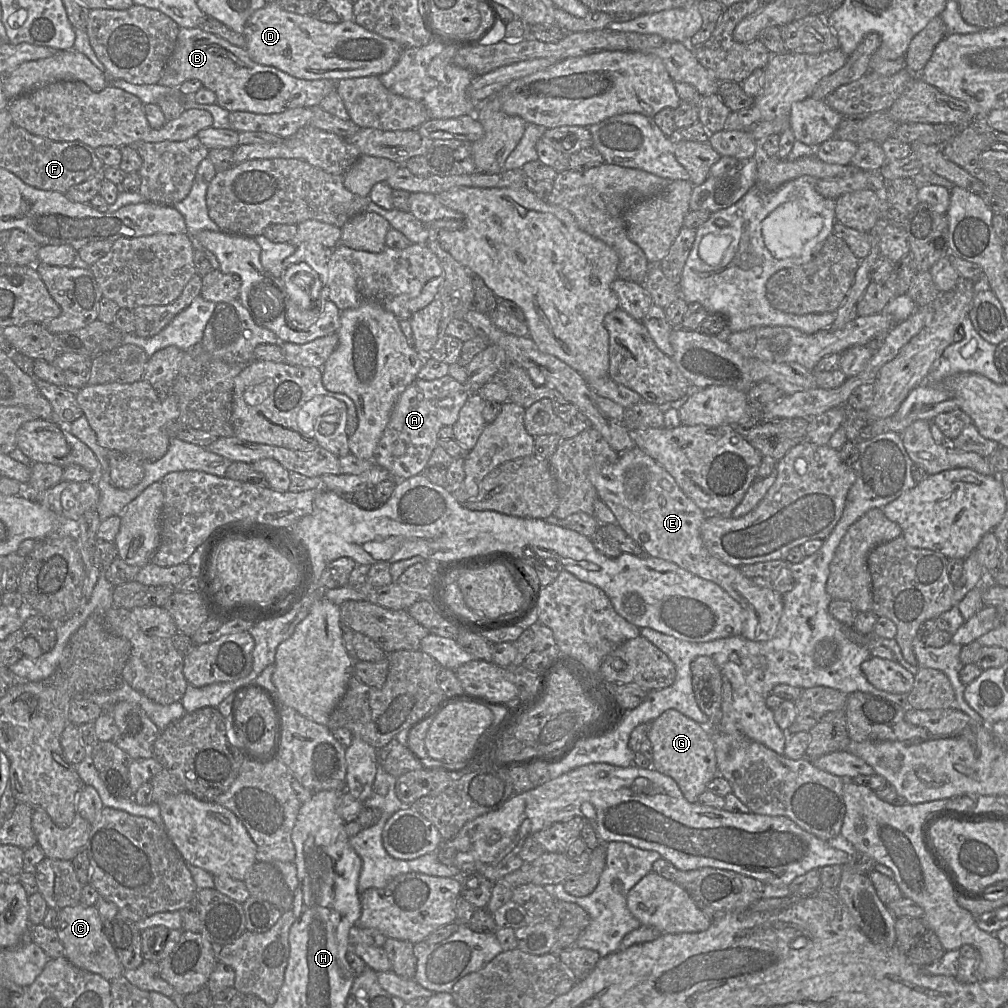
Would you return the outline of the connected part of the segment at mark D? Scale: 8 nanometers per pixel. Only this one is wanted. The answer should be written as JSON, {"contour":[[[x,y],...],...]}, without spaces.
{"contour":[[[268,2],[256,10],[247,20],[242,34],[245,49],[254,62],[305,80],[339,81],[379,76],[388,72],[404,51],[397,42],[371,32],[354,21],[327,23],[313,14],[288,12],[275,2]]]}

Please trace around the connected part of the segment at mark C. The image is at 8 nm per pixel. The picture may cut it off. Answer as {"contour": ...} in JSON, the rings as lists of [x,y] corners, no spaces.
{"contour":[[[78,904],[60,909],[56,931],[64,947],[64,957],[73,965],[108,981],[123,976],[125,969],[103,931],[103,920],[96,906]]]}

